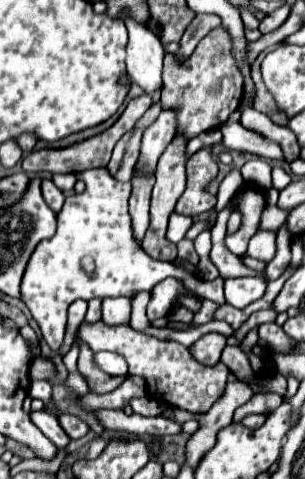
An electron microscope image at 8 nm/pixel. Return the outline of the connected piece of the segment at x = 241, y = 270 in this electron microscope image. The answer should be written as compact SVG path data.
M231 200L227 206L218 213L216 225L214 225L214 229L210 231L210 233L212 233L210 261L218 267L222 279L226 279L226 277L261 276L268 280L265 271L258 272L248 269L248 267L240 261L240 257L236 257L234 253L230 253L230 251L224 247L224 237L226 237L227 223L232 213L232 206L233 201Z

